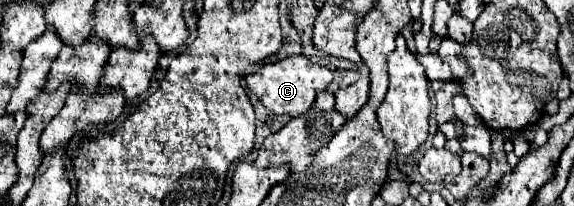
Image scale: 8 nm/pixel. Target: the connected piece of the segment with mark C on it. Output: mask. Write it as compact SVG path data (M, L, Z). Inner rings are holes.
M292 55L282 61L264 65L258 73L252 73L246 77L248 89L258 97L258 101L266 109L270 109L276 115L290 115L290 117L298 117L306 113L314 103L316 91L326 89L330 81L332 81L332 71L326 67L314 65L304 55Z

